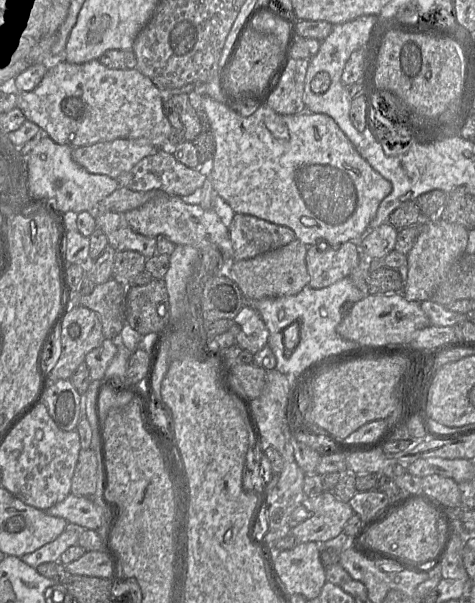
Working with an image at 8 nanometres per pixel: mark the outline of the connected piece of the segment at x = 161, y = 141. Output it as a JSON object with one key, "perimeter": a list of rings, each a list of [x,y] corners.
{"perimeter":[[[64,59],[64,61],[48,69],[41,83],[33,91],[21,94],[18,98],[18,108],[23,112],[26,120],[38,125],[55,143],[70,147],[90,146],[99,142],[108,142],[116,139],[134,139],[147,140],[160,150],[163,146],[167,146],[167,140],[172,131],[171,124],[164,113],[163,103],[164,92],[136,68],[130,70],[109,69],[98,60],[92,60],[83,64],[70,64]]]}

